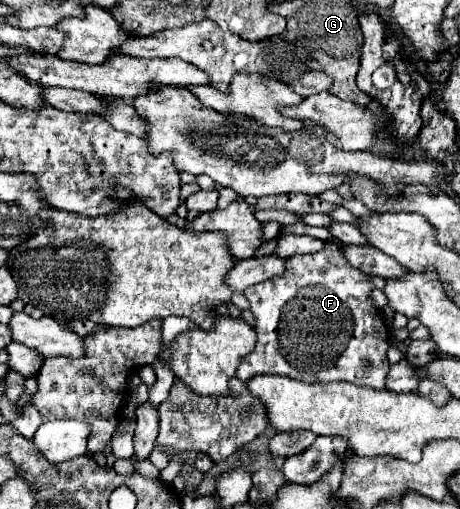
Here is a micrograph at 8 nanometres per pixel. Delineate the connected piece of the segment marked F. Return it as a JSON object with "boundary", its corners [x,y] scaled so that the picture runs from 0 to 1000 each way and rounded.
{"boundary":[[[709,477],[691,497],[626,505],[617,540],[557,556],[530,572],[535,587],[543,591],[543,611],[557,627],[552,646],[561,654],[561,674],[557,686],[526,705],[517,745],[539,749],[565,733],[596,733],[661,752],[757,749],[783,760],[835,764],[848,721],[839,701],[839,690],[848,682],[848,639],[813,599],[809,568],[813,560],[804,552],[804,540],[765,525],[757,509],[748,509],[748,493],[735,477]]]}

